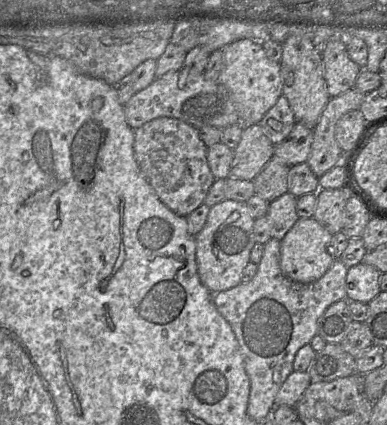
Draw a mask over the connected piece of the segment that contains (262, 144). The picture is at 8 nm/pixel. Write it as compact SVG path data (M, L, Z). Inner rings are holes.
M260 124L243 126L229 177L253 181L274 157L274 147Z

